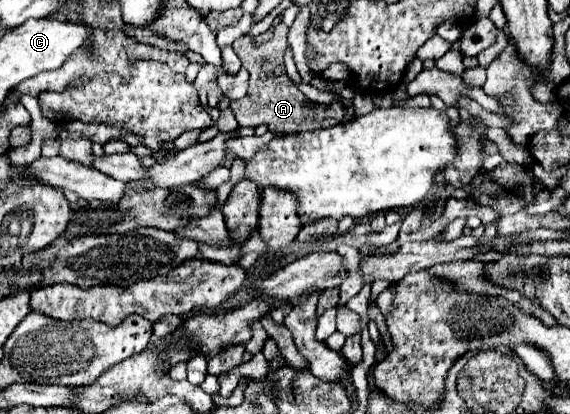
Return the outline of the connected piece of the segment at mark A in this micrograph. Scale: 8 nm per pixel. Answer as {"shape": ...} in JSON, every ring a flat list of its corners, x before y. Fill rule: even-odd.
{"shape":[[279,23,275,27,275,35,265,45,255,47,253,37,243,35,233,43,235,53,243,61,243,67,249,71,249,95,245,95,239,101,231,101,231,111,235,113,235,119,239,121,239,127,257,127,261,123,269,125,269,131,273,133,299,133,307,129,323,129,331,125,339,125,345,121,345,109,341,103,333,101,331,105,321,107,307,107,307,97,299,91,299,87,291,81,291,77,285,71,283,55,287,51,287,31,289,27]]}

